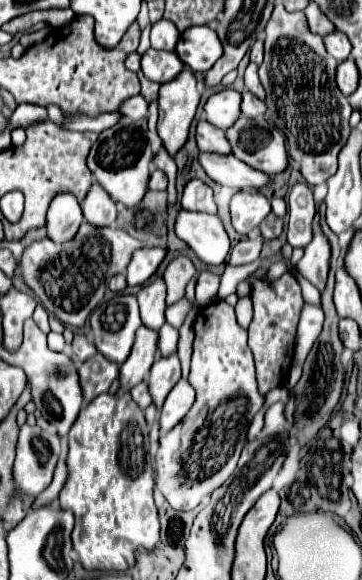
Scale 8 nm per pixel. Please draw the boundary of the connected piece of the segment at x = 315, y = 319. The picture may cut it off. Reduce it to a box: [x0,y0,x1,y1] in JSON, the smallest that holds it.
[285,305,323,389]

